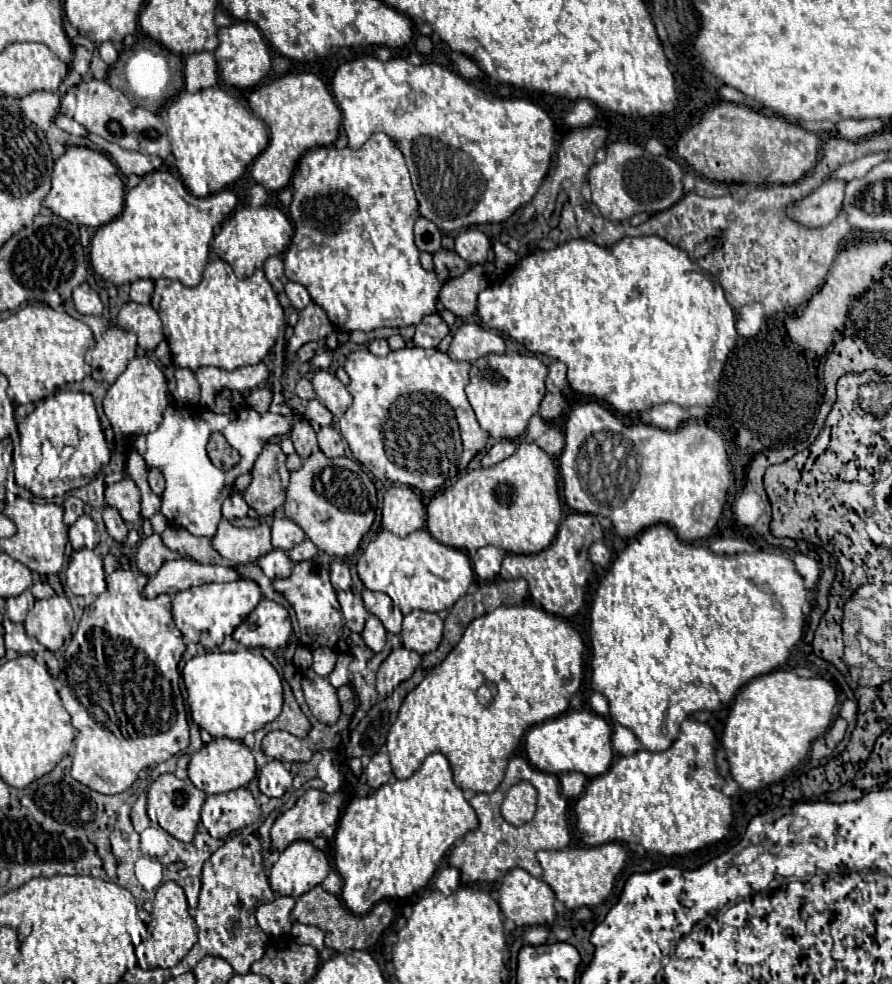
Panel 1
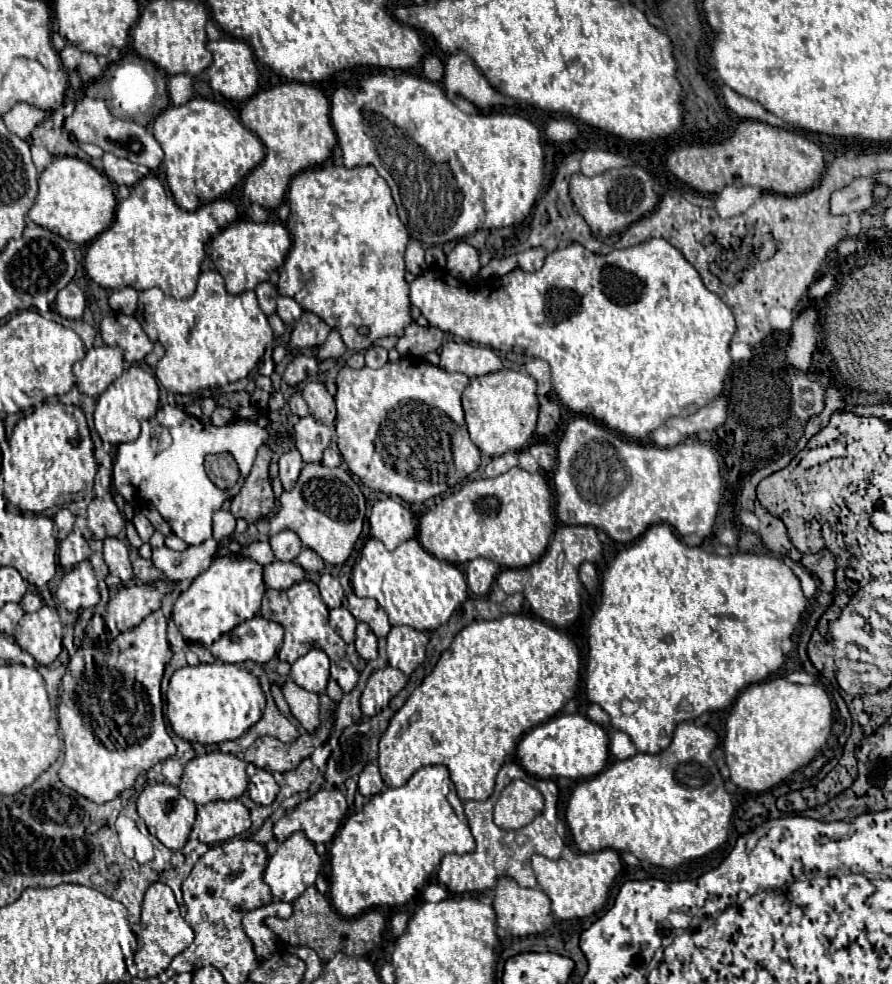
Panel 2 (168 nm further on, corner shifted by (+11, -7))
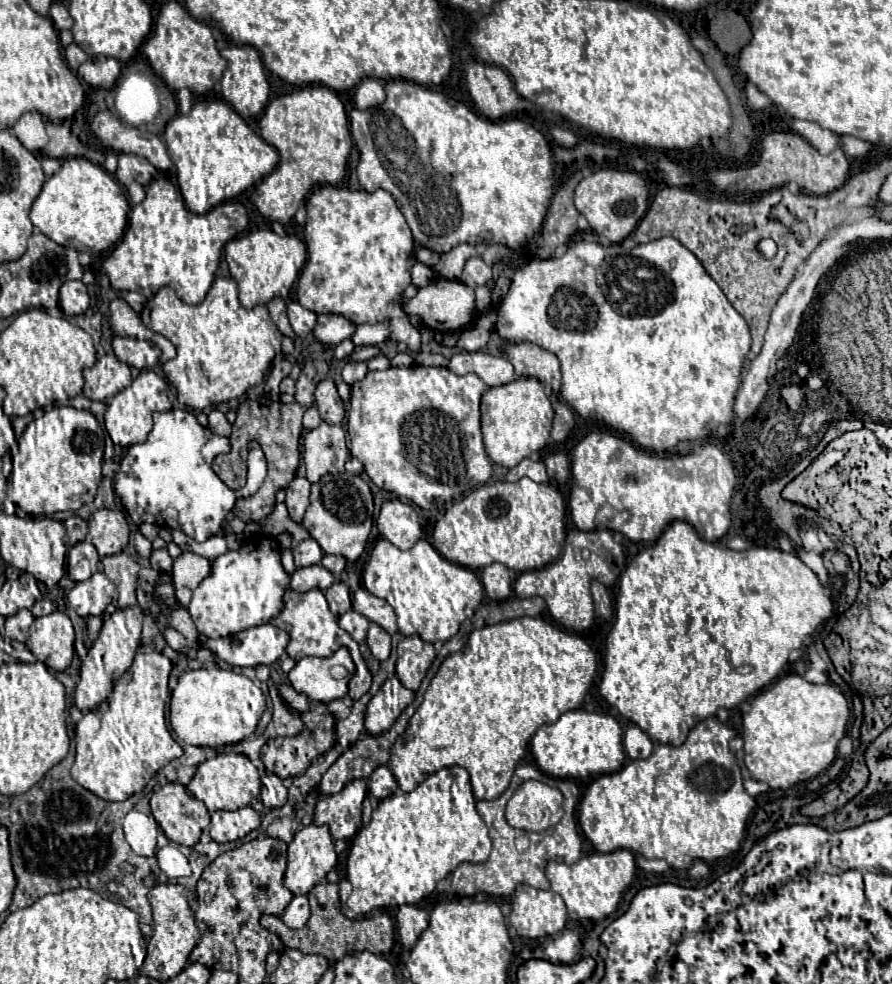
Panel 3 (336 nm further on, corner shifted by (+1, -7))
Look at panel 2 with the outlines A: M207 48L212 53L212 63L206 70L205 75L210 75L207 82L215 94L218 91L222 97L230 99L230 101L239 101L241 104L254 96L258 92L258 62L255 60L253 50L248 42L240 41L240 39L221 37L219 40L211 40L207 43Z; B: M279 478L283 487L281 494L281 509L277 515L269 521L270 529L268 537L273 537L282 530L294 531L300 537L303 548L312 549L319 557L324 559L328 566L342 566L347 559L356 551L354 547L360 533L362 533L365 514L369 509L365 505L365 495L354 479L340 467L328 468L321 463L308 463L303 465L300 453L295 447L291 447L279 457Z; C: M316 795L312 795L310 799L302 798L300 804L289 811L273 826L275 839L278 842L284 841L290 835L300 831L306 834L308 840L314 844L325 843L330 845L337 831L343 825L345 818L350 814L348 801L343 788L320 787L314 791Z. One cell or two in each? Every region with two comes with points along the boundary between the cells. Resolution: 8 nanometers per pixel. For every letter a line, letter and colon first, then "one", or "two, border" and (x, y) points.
A: one
B: two, border (303, 465), (292, 487), (283, 491)
C: one

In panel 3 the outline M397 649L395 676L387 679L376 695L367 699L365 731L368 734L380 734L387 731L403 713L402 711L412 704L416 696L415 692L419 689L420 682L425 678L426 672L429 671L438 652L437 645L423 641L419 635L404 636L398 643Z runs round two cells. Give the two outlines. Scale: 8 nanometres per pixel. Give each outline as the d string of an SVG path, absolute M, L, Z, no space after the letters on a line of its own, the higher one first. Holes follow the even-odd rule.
M409 635L403 637L397 649L395 677L400 679L402 685L416 692L437 656L438 647L423 641L419 635Z
M398 677L387 679L376 695L367 699L365 731L368 734L387 731L415 696L415 691L402 685Z

